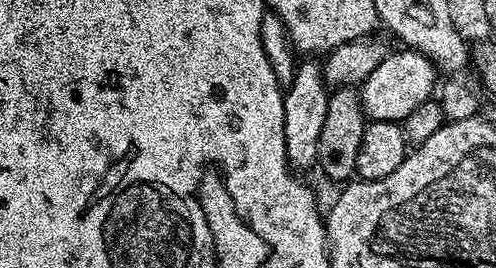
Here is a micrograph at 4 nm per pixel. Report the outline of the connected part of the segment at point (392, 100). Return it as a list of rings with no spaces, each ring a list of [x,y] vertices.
[[[399,48],[396,54],[388,53],[381,60],[373,72],[363,82],[361,87],[361,101],[363,103],[364,115],[372,122],[398,122],[402,123],[417,104],[428,101],[431,94],[436,93],[437,82],[435,86],[435,77],[437,71],[435,66],[415,50]]]

